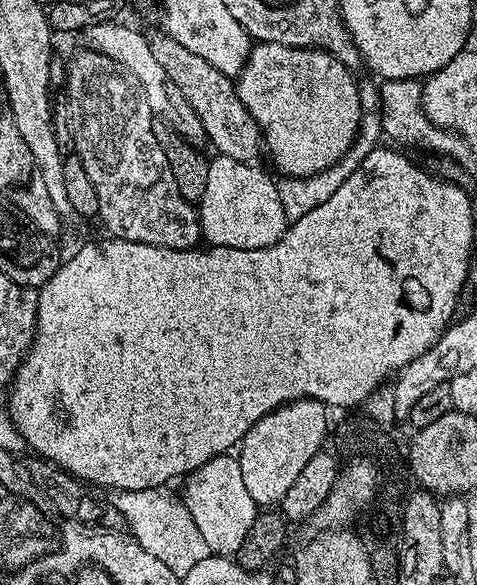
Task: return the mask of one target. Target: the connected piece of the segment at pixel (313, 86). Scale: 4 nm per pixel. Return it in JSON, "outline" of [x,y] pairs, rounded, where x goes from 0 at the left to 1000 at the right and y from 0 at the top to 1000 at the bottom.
{"outline":[[[532,74],[522,85],[522,97],[514,108],[514,116],[495,132],[497,159],[509,174],[509,181],[518,181],[518,188],[530,198],[545,231],[551,234],[551,253],[564,258],[564,267],[572,272],[572,280],[591,296],[597,304],[637,304],[679,292],[698,280],[711,277],[715,270],[730,260],[740,239],[748,232],[755,221],[757,181],[751,142],[740,140],[740,130],[734,118],[719,106],[711,106],[711,99],[702,99],[692,89],[679,89],[673,82],[612,82],[610,79],[593,79],[591,75],[551,75]]]}

